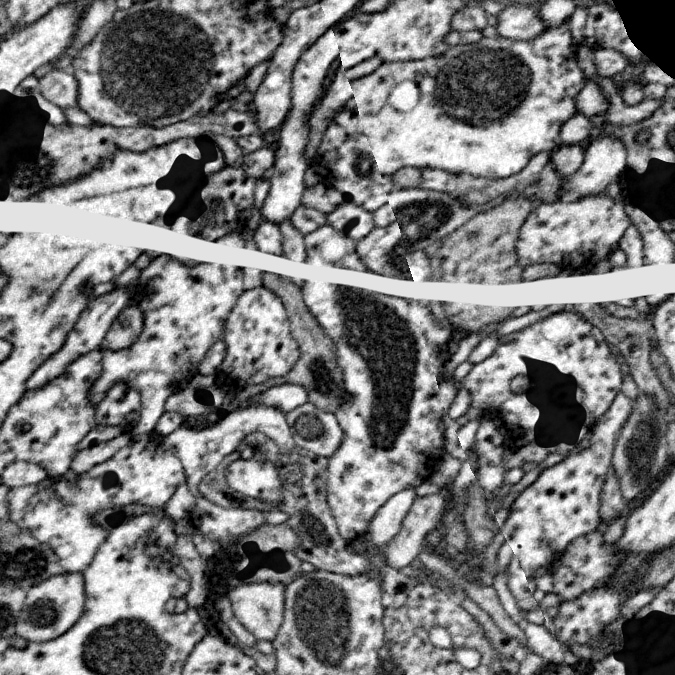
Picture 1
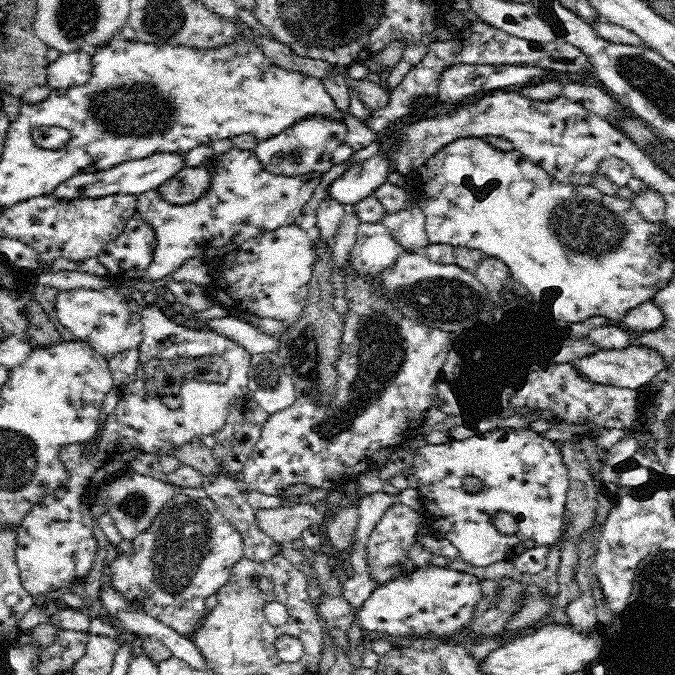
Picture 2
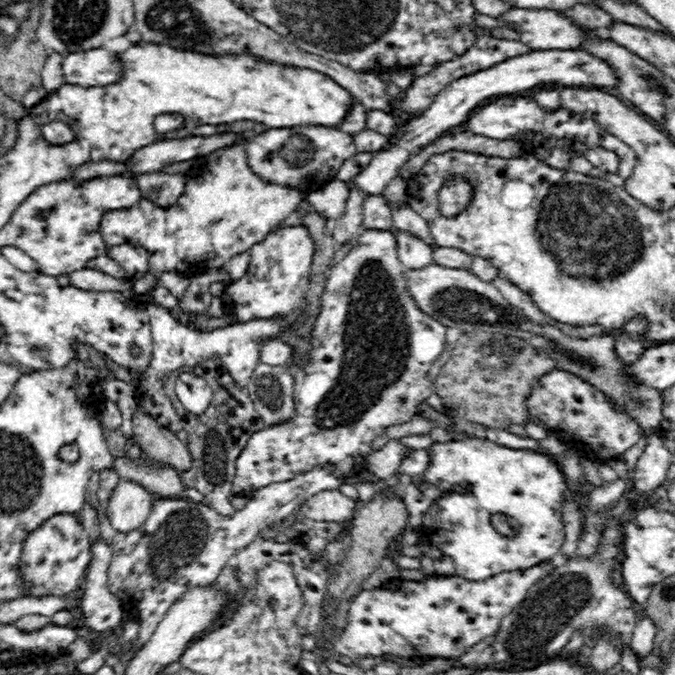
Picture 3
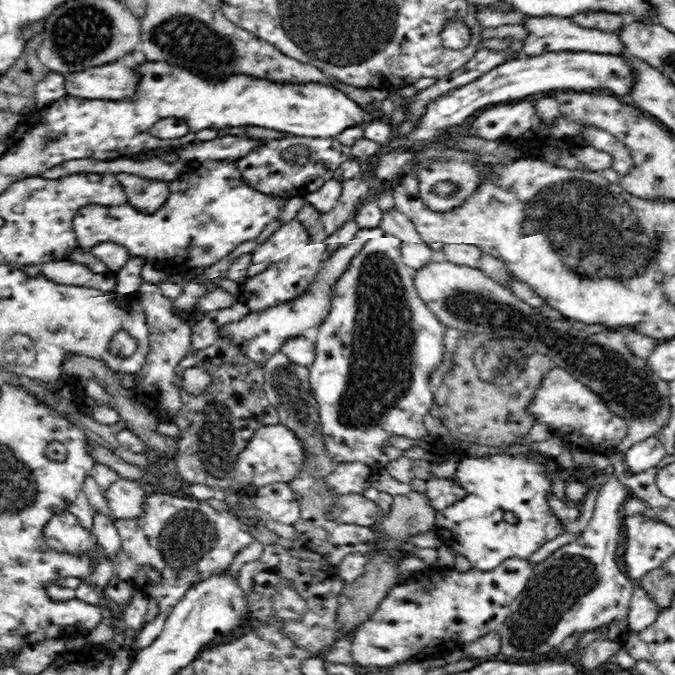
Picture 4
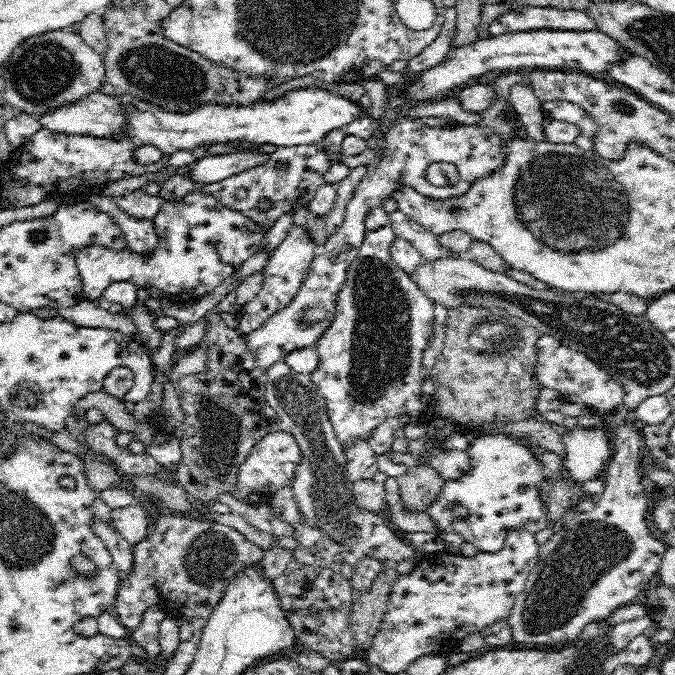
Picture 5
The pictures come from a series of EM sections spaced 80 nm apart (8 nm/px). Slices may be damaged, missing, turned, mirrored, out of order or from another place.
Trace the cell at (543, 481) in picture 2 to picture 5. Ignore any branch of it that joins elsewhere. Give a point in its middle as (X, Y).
(502, 489)

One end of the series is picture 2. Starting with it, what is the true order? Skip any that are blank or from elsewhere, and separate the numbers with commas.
2, 1, 3, 4, 5

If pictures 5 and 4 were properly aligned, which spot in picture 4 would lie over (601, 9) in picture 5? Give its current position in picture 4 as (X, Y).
(641, 37)

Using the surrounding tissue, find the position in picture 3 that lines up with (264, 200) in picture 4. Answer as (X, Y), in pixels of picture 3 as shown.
(267, 200)

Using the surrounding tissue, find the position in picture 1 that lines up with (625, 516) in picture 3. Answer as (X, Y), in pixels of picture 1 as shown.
(653, 323)

